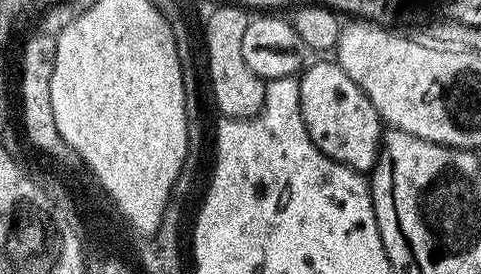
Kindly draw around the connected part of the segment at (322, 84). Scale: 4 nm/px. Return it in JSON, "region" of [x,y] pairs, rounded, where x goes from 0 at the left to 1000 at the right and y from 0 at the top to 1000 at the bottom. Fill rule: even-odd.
{"region":[[[682,212],[659,219],[665,223],[659,234],[642,230],[620,277],[628,445],[653,533],[661,533],[669,562],[738,628],[771,631],[773,609],[782,602],[782,573],[790,562],[790,423],[769,358],[761,358],[761,343],[707,252],[705,234]]]}

